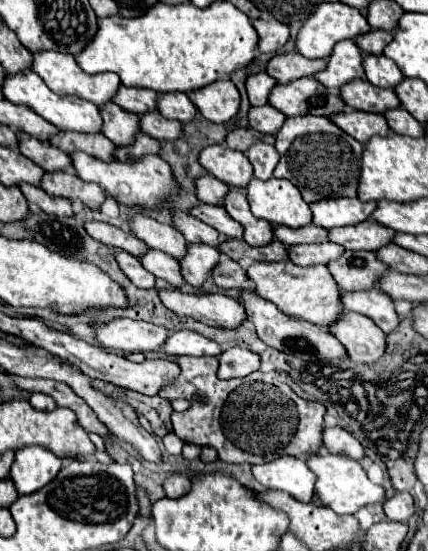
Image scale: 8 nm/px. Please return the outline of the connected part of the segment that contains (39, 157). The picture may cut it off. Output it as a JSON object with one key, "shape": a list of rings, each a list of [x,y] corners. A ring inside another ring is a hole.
{"shape":[[[19,131],[19,151],[29,157],[33,163],[43,167],[45,171],[69,171],[71,161],[69,155],[61,149],[53,147],[49,141],[39,141],[37,137]]]}

